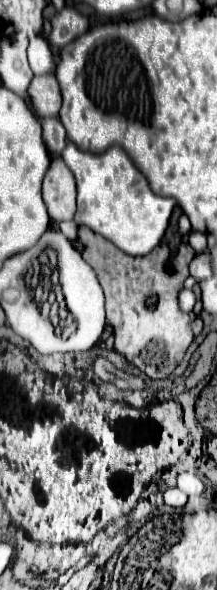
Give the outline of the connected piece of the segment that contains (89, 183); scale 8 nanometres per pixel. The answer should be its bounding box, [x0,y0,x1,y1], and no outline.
[41,119,175,255]

